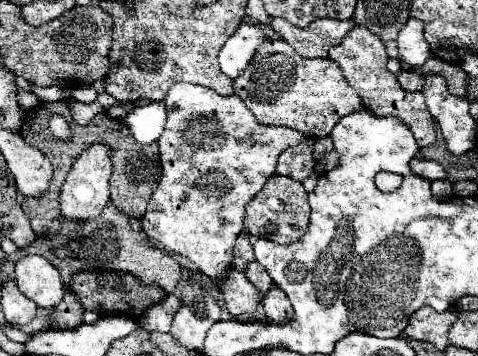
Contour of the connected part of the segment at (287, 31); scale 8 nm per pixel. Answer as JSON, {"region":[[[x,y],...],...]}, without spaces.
{"region":[[[271,19],[271,29],[279,31],[281,37],[301,55],[301,57],[327,57],[329,49],[337,45],[349,29],[355,27],[353,19],[317,19],[309,27],[299,29],[285,19]]]}

